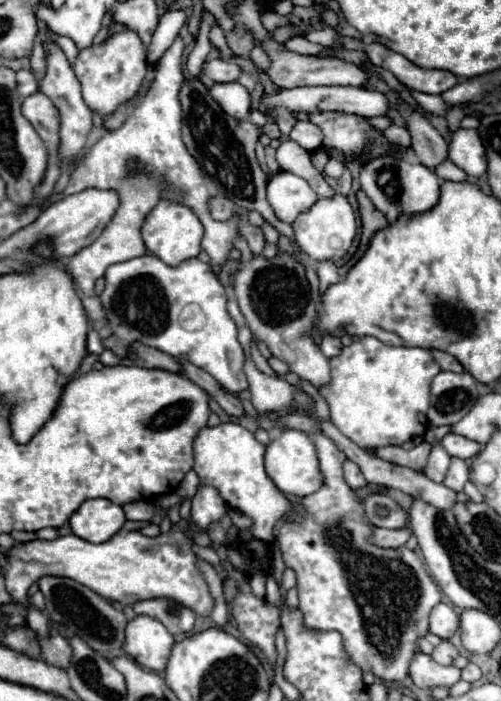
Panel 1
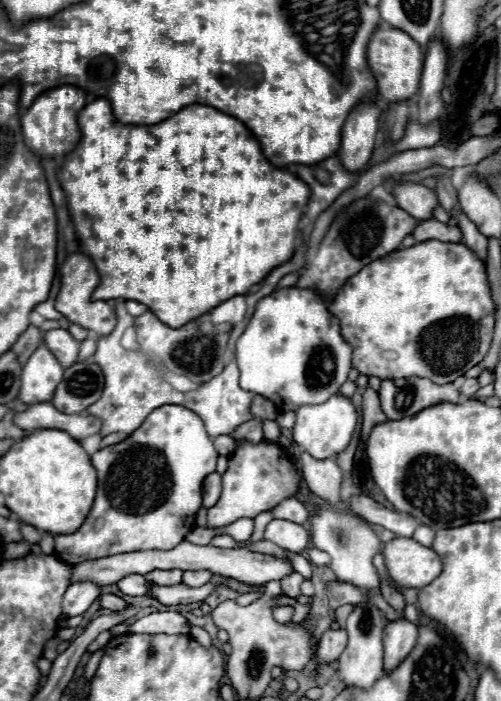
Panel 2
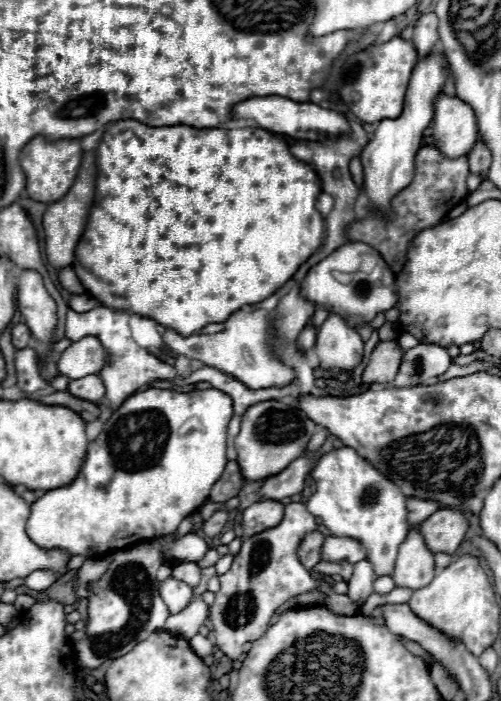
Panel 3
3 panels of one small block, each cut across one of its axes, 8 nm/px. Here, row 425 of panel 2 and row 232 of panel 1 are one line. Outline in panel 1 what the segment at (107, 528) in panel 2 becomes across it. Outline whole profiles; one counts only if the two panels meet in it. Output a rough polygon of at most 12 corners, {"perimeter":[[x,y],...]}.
{"perimeter":[[166,198],[142,226],[146,248],[170,266],[198,256],[200,220]]}

